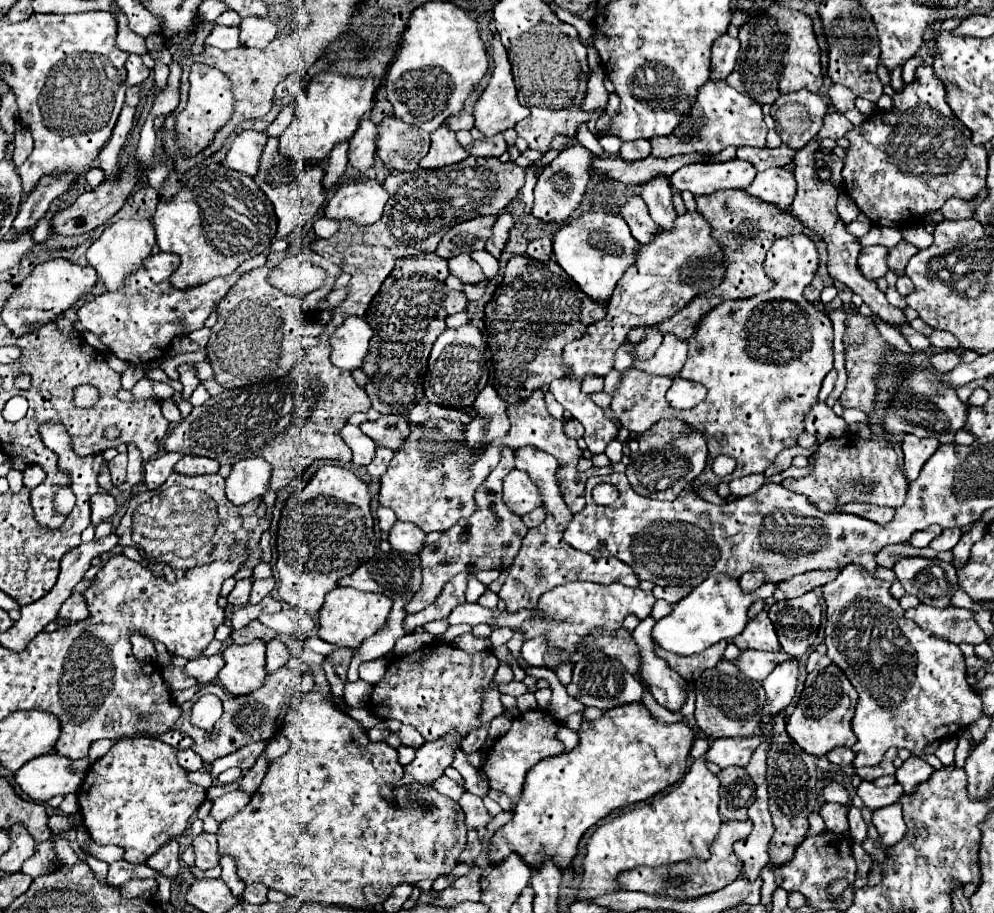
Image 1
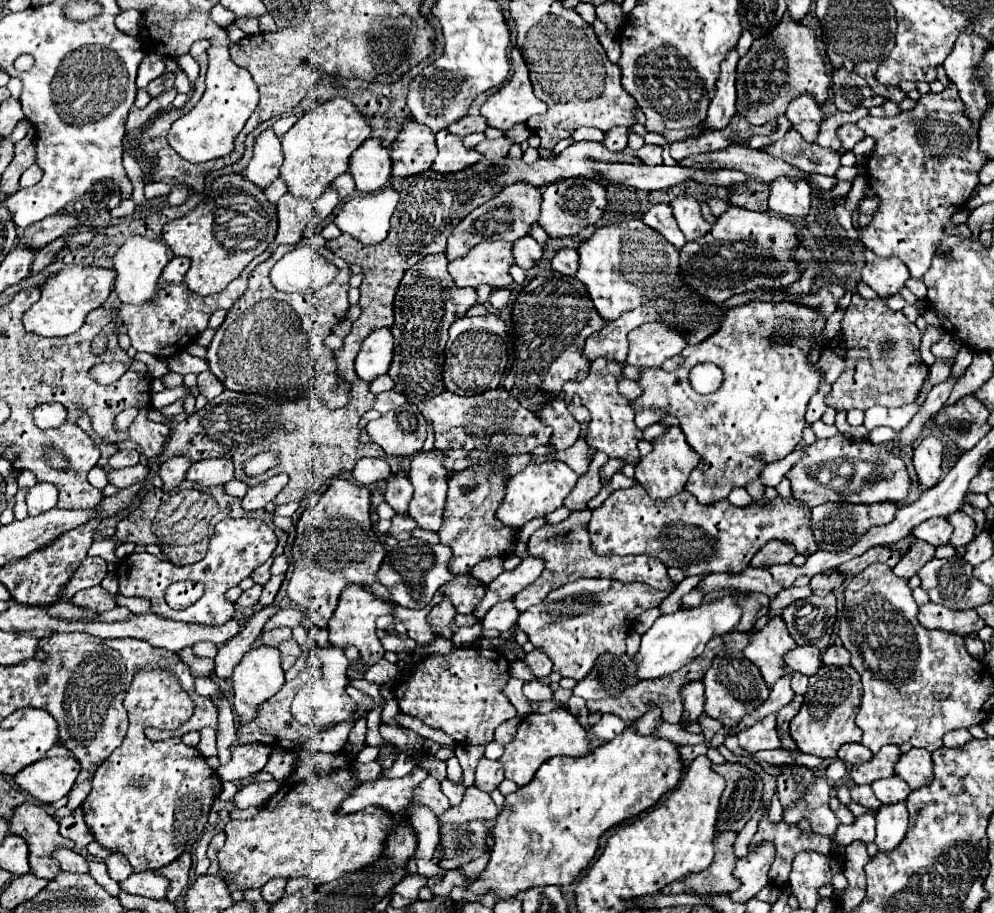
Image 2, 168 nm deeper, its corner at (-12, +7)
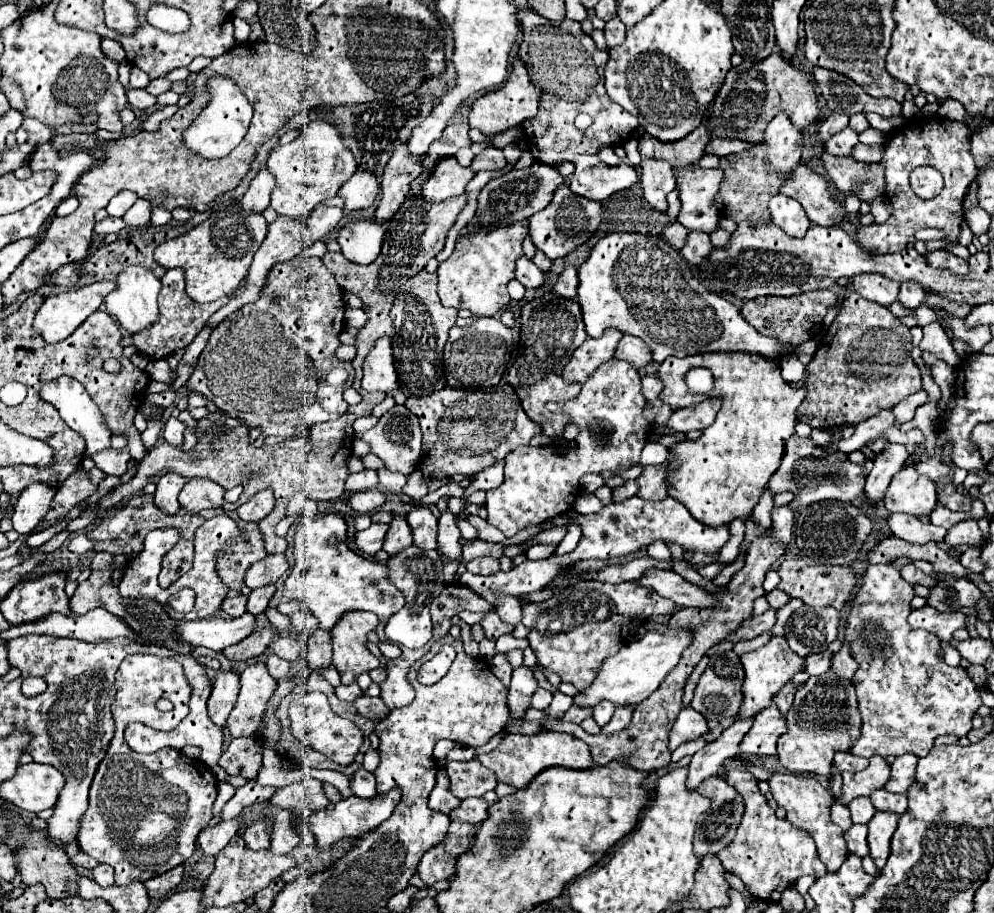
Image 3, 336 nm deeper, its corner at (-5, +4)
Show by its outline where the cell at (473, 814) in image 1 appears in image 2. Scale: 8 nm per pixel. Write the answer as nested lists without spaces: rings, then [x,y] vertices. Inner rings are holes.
[[[470,786],[464,794],[464,800],[460,806],[456,808],[448,808],[444,816],[440,816],[442,824],[462,824],[462,822],[470,822],[470,820],[494,820],[498,818],[500,808],[494,804],[494,800],[490,798],[490,794],[476,790],[474,786]]]

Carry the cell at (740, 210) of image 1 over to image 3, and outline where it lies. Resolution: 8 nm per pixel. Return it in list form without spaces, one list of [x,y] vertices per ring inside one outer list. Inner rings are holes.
[[[623,335],[623,339],[619,341],[619,347],[615,351],[615,359],[623,359],[639,369],[639,367],[651,363],[651,349],[639,337]]]

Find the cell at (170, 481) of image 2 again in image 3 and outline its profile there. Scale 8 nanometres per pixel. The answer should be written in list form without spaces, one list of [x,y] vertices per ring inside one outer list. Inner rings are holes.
[[[167,473],[165,477],[161,477],[157,483],[157,491],[155,491],[155,505],[167,515],[177,515],[179,511],[177,495],[181,493],[185,483],[187,479],[177,473]]]

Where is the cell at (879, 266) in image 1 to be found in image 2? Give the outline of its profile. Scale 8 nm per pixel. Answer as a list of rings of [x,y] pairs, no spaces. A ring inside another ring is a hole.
[[[862,246],[862,252],[866,258],[866,266],[862,270],[862,280],[872,290],[876,290],[880,298],[898,294],[898,290],[910,278],[904,262],[900,262],[900,258],[880,258],[880,256],[872,254],[866,246]]]

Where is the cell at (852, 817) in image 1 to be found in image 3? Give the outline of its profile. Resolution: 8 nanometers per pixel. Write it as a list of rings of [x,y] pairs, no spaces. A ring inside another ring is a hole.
[[[853,825],[849,831],[845,831],[845,841],[849,847],[849,853],[857,857],[869,855],[867,847],[867,825]]]

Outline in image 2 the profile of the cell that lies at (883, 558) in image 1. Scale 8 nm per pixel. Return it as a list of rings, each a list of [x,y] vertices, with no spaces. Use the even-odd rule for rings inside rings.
[[[914,540],[914,544],[910,546],[910,550],[900,558],[900,562],[892,568],[896,576],[904,576],[904,578],[912,578],[928,560],[934,558],[936,548],[928,546],[928,542],[920,542]]]

